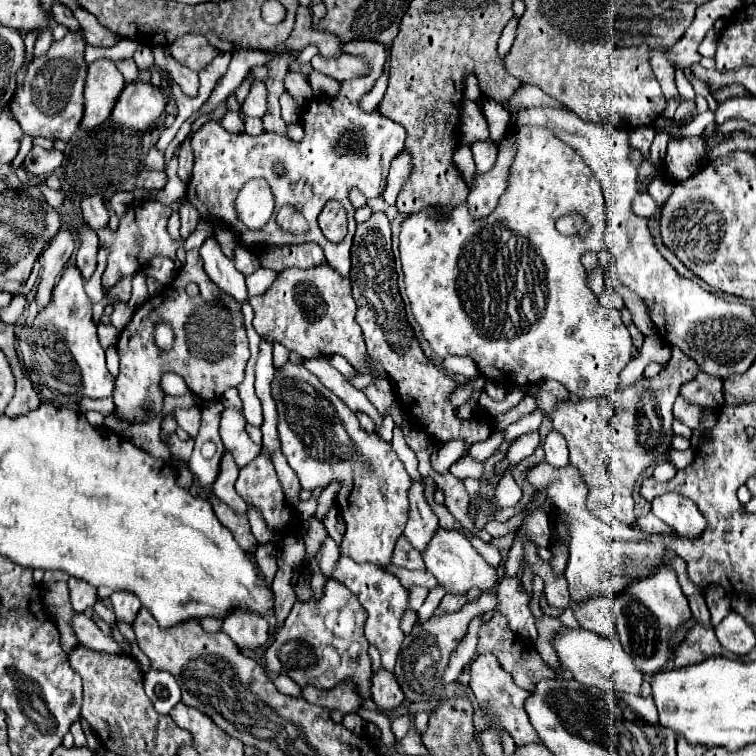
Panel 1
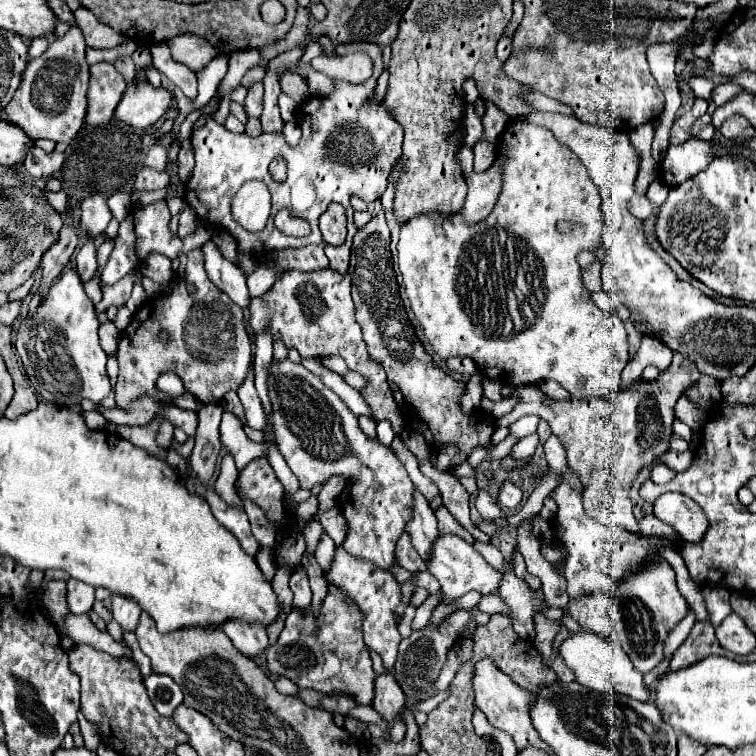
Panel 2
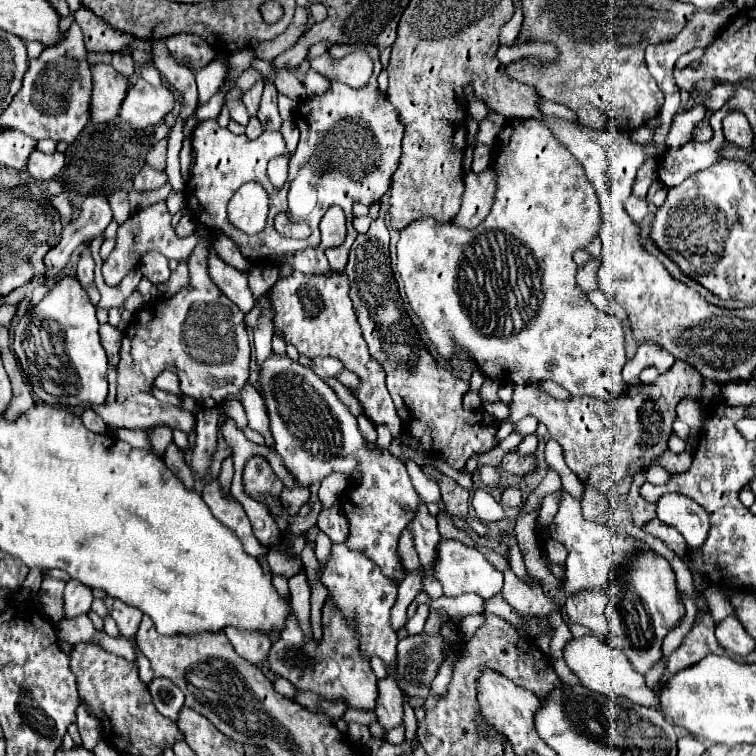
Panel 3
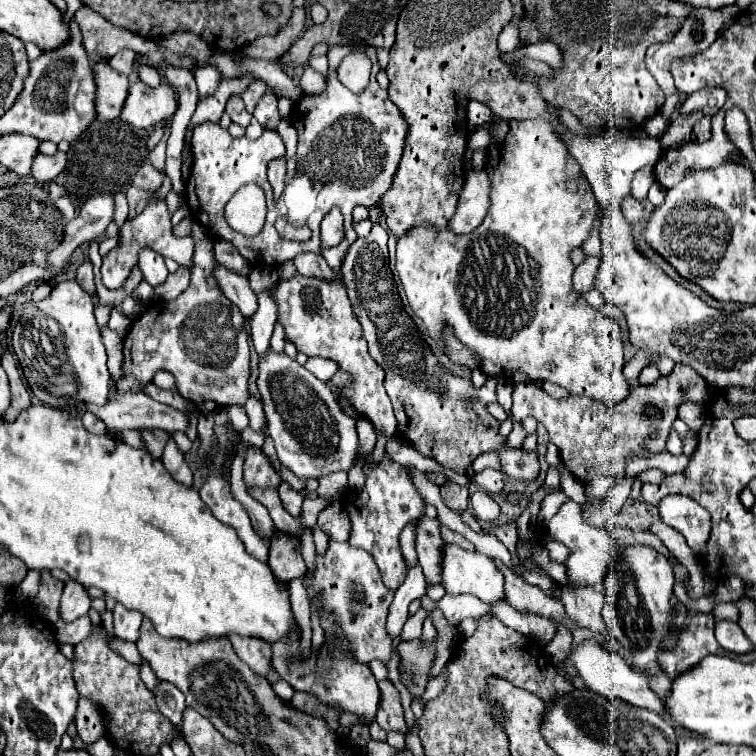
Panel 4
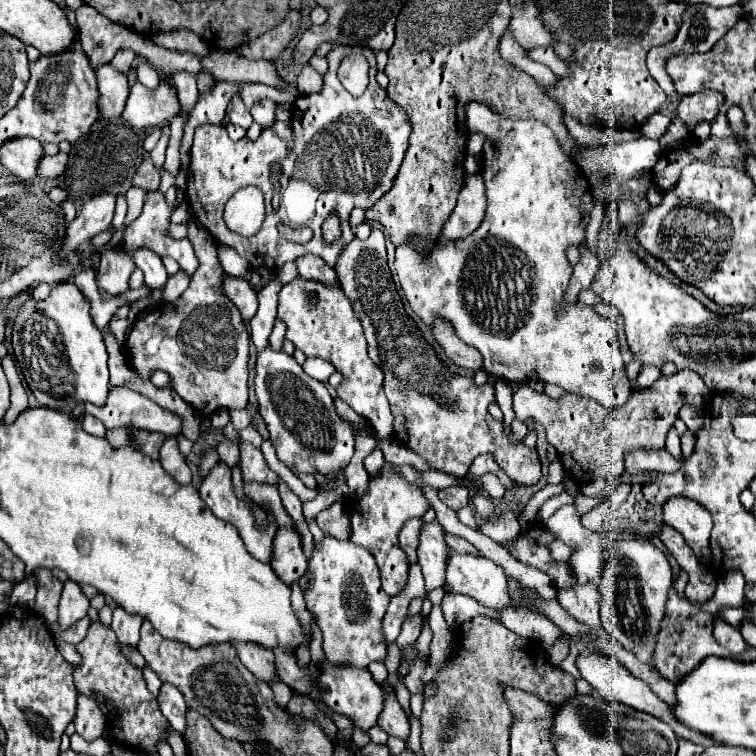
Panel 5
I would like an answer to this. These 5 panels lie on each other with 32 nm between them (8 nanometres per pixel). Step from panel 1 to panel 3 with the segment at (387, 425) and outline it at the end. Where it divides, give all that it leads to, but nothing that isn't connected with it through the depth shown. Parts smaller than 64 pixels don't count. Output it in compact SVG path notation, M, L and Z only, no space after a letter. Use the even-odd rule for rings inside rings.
M384 424L377 426L376 431L377 431L376 443L379 447L378 450L387 449L393 439L393 436L391 435L390 431Z

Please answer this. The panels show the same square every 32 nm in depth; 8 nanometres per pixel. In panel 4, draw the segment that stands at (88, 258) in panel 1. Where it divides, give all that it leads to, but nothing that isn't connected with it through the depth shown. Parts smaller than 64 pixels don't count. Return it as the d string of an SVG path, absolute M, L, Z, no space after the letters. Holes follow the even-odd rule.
M84 262L84 264L77 269L76 282L82 286L84 292L88 292L90 296L96 296L93 265L90 264L90 262Z

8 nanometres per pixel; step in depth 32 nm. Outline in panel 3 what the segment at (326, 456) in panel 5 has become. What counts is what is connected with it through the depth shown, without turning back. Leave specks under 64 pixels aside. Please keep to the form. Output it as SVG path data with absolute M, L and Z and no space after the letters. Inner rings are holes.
M272 354L268 360L262 362L262 366L260 366L260 390L264 394L266 412L270 418L270 432L272 432L272 438L276 442L274 448L280 454L280 458L284 460L284 466L298 478L300 486L308 488L312 482L320 482L324 476L328 476L332 472L346 472L346 474L352 474L354 470L362 472L362 482L350 484L340 496L340 504L350 520L350 536L346 542L350 548L358 548L360 552L368 552L368 558L372 558L380 566L382 574L392 584L398 586L406 574L406 570L400 562L400 554L398 554L398 538L400 538L400 532L406 528L406 524L416 516L418 506L420 506L420 496L410 482L406 466L400 460L396 460L388 450L380 452L376 448L376 444L368 446L358 430L356 416L350 414L349 408L339 400L336 393L324 380L314 376L314 372L310 368L300 366L298 362L290 360L288 356ZM303 384L312 384L312 387L326 401L330 410L316 410L314 400L298 398L298 388L300 386L304 388Z

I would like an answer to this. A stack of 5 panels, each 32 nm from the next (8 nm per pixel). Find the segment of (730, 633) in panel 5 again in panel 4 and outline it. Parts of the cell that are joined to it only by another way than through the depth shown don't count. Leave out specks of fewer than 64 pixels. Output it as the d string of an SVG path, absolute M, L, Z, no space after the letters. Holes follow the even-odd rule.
M720 620L716 622L716 640L720 646L732 654L744 654L752 648L750 640L744 636L742 628L736 622L730 620Z

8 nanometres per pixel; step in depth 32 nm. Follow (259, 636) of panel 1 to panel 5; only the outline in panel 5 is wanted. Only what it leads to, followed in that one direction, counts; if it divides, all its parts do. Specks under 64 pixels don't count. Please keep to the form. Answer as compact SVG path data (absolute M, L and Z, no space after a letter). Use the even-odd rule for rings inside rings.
M234 644L240 662L262 682L272 684L278 676L274 654L264 652L264 648L256 648L256 644Z

